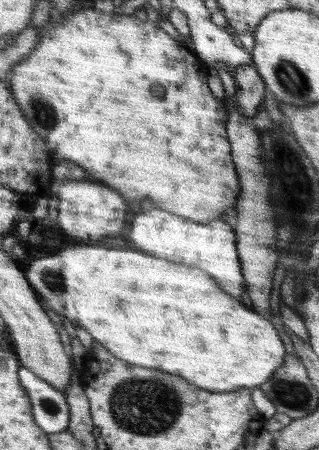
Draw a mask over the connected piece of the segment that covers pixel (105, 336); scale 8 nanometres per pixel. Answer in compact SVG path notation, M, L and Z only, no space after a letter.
M77 245L57 255L35 259L24 273L34 292L55 314L67 317L73 326L83 327L111 355L131 365L177 373L189 383L215 392L253 389L283 365L285 345L270 320L231 297L198 267L175 265L137 249Z

